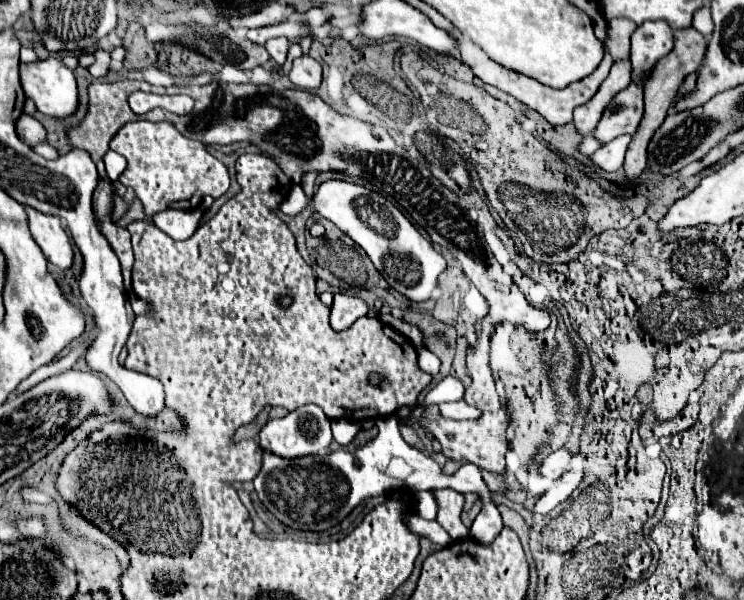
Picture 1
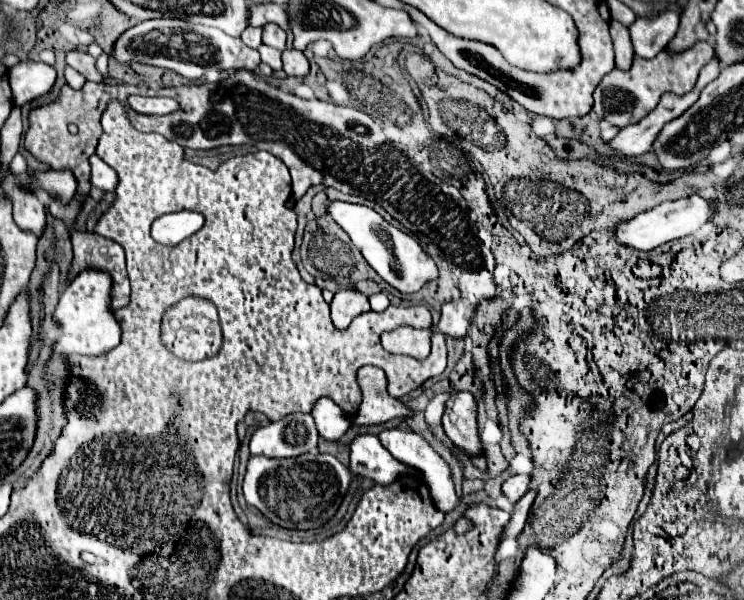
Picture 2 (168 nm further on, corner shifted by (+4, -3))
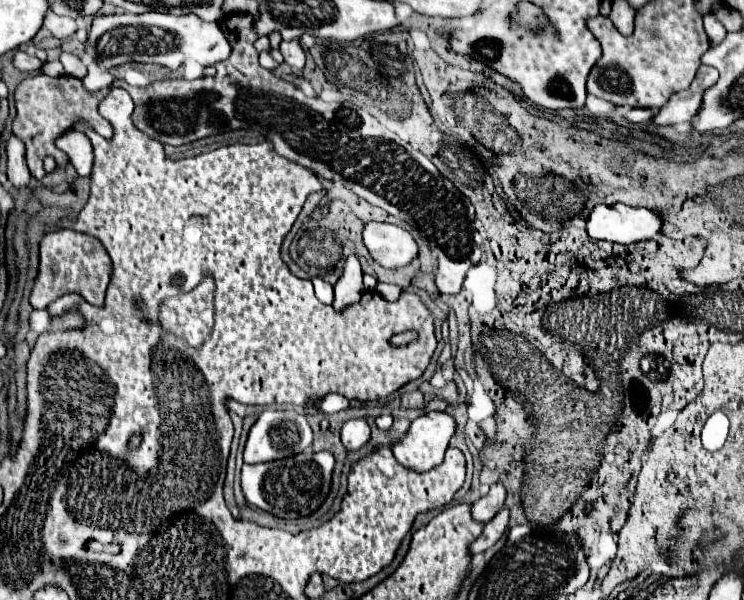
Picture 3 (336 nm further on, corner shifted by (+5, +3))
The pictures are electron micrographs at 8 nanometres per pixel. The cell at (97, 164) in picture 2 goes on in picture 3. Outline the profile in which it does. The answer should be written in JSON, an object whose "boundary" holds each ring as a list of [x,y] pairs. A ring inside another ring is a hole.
{"boundary":[[[68,131],[58,139],[58,149],[70,157],[70,163],[76,167],[80,177],[90,177],[90,171],[94,167],[94,149],[84,133]]]}

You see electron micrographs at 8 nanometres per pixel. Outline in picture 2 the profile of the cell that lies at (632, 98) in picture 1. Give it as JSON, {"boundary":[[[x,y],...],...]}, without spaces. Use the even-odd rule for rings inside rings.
{"boundary":[[[699,41],[693,47],[679,53],[671,53],[669,49],[663,49],[653,59],[635,57],[631,69],[627,71],[613,69],[611,73],[607,73],[607,77],[603,77],[603,81],[599,81],[599,87],[593,93],[593,99],[595,99],[593,111],[621,129],[627,125],[639,123],[647,113],[651,113],[651,109],[655,109],[655,105],[659,103],[659,97],[665,91],[671,91],[677,95],[689,93],[697,83],[697,75],[701,67],[711,61],[713,53],[715,51],[707,41]]]}

